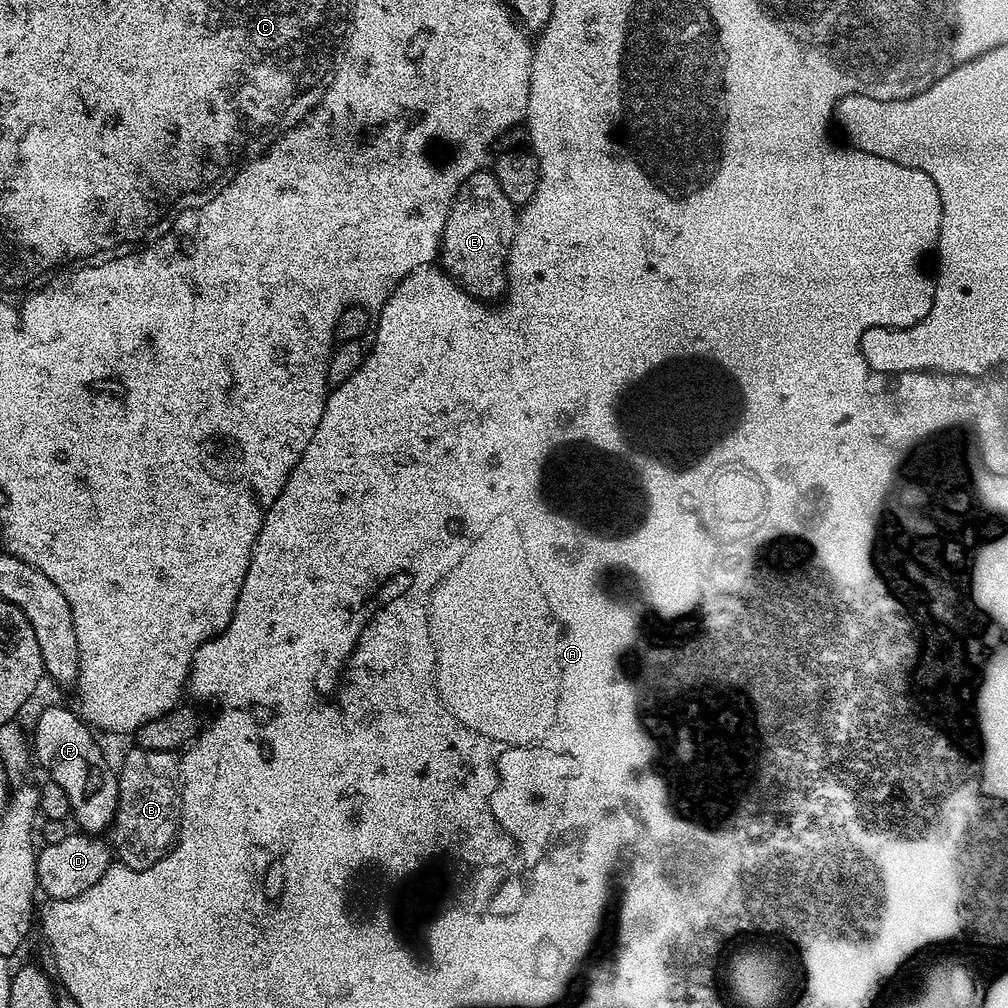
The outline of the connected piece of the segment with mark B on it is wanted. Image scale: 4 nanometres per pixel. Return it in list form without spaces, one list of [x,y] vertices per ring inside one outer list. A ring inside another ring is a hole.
[[[139,746],[124,756],[120,768],[118,764],[118,806],[110,829],[110,847],[119,863],[130,866],[130,870],[141,872],[154,866],[168,853],[177,835],[180,823],[180,762],[176,752],[146,750]]]

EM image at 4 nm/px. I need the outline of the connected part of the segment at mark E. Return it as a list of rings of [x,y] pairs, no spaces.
[[[491,171],[475,172],[462,182],[446,218],[438,260],[443,271],[469,292],[473,300],[496,302],[507,293],[506,269],[517,219],[517,205],[506,198],[502,186],[498,186],[498,178]]]

